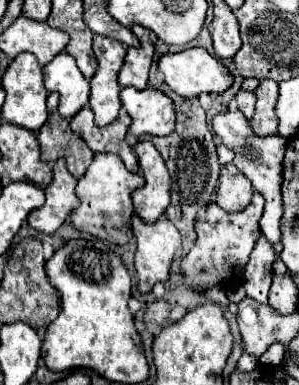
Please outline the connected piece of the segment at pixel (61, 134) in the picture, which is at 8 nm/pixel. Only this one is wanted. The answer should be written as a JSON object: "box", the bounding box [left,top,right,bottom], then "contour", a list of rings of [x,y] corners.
{"box":[37,112,93,178],"contour":[[[59,112],[49,114],[47,122],[37,132],[37,138],[41,146],[41,160],[55,162],[65,158],[65,166],[75,178],[81,178],[93,160],[93,152],[87,148],[85,140],[69,128],[69,120]]]}

